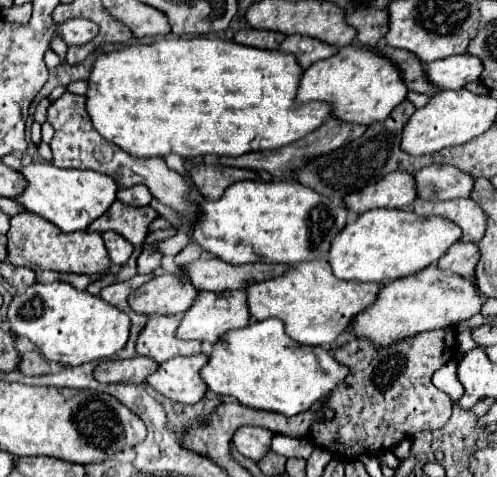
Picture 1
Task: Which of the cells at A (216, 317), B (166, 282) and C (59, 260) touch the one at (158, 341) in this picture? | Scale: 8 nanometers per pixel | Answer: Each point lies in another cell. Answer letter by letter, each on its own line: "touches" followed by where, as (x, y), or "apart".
A: touches (181, 338)
B: touches (164, 314)
C: apart

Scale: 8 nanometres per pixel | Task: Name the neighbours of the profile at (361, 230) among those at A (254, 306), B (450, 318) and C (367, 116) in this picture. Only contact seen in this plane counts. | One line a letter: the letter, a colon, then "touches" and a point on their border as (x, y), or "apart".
A: touches (348, 280)
B: touches (409, 276)
C: apart

